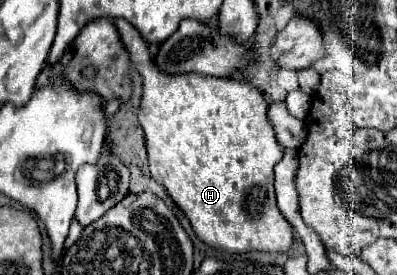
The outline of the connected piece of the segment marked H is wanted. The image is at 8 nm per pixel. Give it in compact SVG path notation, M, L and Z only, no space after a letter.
M119 18L115 20L115 26L121 34L121 40L131 56L131 62L143 76L143 96L141 96L141 106L139 106L139 124L145 132L145 140L147 140L147 156L149 156L149 168L151 168L151 176L165 186L165 190L169 192L169 196L173 198L175 204L179 204L179 208L187 214L195 234L209 246L219 248L219 250L227 250L227 252L249 252L249 250L261 250L261 252L285 252L291 244L293 244L293 228L291 224L285 220L285 216L279 212L277 204L275 204L275 188L273 188L273 166L283 158L281 146L275 138L273 126L267 122L267 100L263 96L263 92L259 88L255 88L249 82L239 82L235 78L207 78L201 74L165 74L161 72L151 56L149 56L149 44L143 40L143 36L139 34L139 30L129 24L127 20Z

